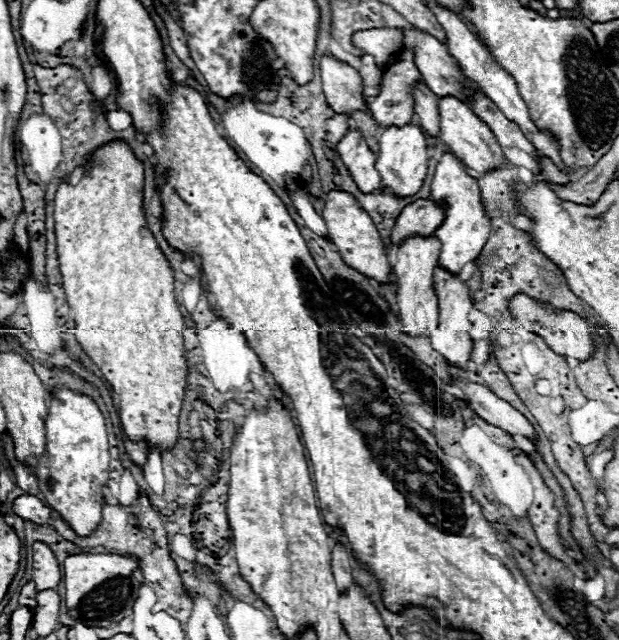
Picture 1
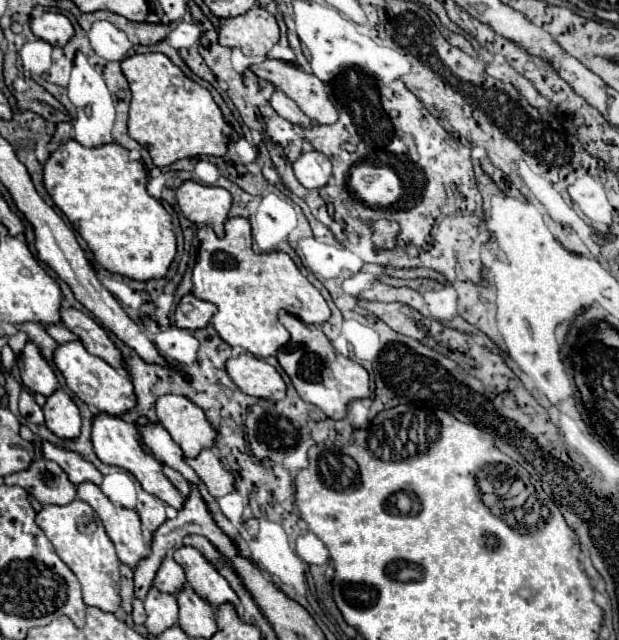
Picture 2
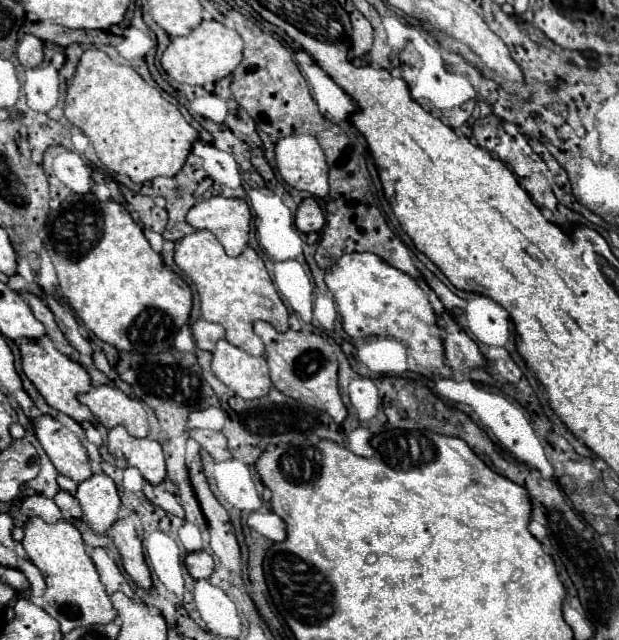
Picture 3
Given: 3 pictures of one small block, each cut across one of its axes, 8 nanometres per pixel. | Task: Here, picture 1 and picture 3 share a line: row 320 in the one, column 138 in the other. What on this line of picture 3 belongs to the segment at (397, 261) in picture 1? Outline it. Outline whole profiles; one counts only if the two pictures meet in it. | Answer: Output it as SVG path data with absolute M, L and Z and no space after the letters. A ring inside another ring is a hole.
M104 384L92 388L78 396L82 404L86 404L104 424L106 428L114 428L118 424L126 426L128 432L136 438L146 438L148 428L146 404L138 398L124 394L114 384Z

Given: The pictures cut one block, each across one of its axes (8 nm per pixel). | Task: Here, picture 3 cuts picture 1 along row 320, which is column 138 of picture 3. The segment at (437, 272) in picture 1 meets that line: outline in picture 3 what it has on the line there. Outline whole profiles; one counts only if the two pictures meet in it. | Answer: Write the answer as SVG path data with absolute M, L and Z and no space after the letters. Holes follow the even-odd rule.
M110 428L108 448L116 456L124 456L130 466L136 466L150 484L160 484L166 480L166 464L162 446L150 438L134 438L126 428Z

